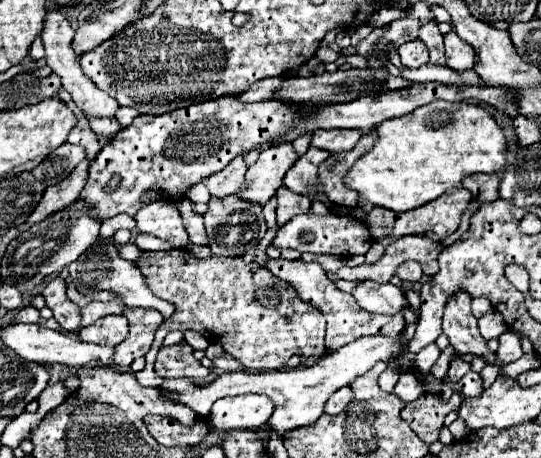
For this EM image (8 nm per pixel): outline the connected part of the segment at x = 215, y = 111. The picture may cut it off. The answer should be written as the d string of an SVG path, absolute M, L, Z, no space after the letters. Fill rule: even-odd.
M425 82L425 84L413 84L407 90L393 90L393 92L385 92L385 94L377 94L375 98L359 98L355 102L347 102L347 104L335 104L335 106L321 106L313 112L305 112L299 110L291 104L279 102L279 100L263 100L263 102L255 102L255 104L243 104L237 100L237 96L225 96L225 98L215 98L215 100L207 100L207 102L199 102L199 104L191 104L187 108L179 108L173 112L165 112L161 116L151 116L151 114L139 114L131 126L123 128L121 132L117 132L97 154L97 158L89 164L87 168L87 182L85 188L81 190L81 200L87 202L91 206L91 216L95 220L107 220L113 218L117 214L129 214L133 216L141 206L141 196L145 192L157 190L163 194L163 198L177 202L179 198L185 196L185 192L203 182L203 178L209 178L211 174L223 170L235 156L245 154L269 140L287 140L293 142L299 134L317 130L317 128L357 128L361 132L367 132L371 128L375 128L377 124L381 124L383 120L389 118L397 118L407 114L409 110L415 110L423 104L429 104L433 100L449 100L449 102L467 102L471 100L479 100L485 102L501 112L505 112L507 116L515 118L517 116L517 106L515 106L515 94L511 94L511 90L499 90L499 86L455 86L455 84L441 84L441 82ZM113 176L121 176L121 184L115 192L107 194L103 192L103 186L113 178Z

